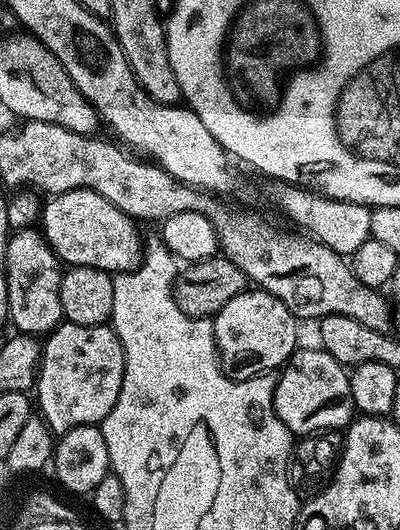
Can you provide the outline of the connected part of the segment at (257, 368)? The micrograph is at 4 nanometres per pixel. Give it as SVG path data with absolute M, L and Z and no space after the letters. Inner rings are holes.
M246 290L238 294L238 298L230 298L230 302L216 313L213 332L216 334L216 347L223 363L230 369L232 379L245 380L283 369L298 348L297 323L296 317L278 298L263 290Z

